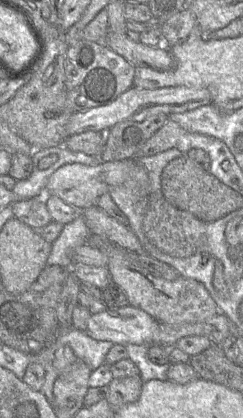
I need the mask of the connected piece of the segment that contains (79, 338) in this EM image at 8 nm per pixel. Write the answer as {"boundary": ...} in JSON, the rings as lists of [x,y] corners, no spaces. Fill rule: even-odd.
{"boundary":[[[59,325],[59,334],[55,339],[56,349],[61,345],[69,345],[73,350],[76,357],[84,361],[92,371],[96,370],[98,367],[105,363],[105,358],[109,350],[114,346],[114,343],[111,341],[100,341],[96,340],[85,333],[85,331],[78,330],[76,328],[70,328],[64,332],[60,331]]]}

